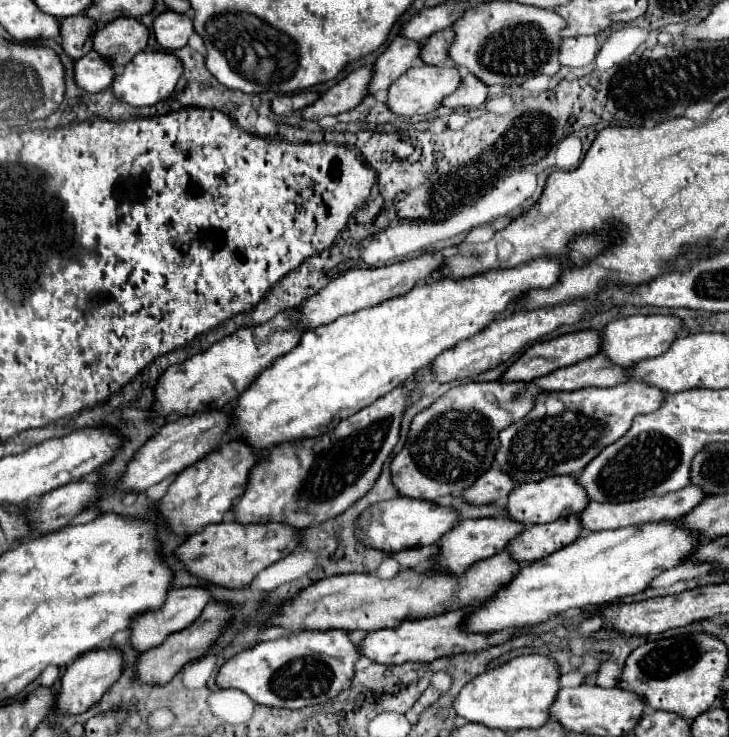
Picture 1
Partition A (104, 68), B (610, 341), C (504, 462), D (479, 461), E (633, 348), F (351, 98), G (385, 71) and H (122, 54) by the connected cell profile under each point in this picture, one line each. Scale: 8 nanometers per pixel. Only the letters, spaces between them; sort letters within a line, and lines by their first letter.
A
B E
C
D
F
G
H

